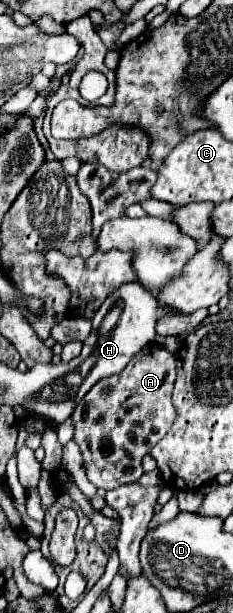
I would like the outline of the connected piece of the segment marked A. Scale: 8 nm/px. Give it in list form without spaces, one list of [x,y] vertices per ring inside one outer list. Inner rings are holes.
[[[152,342],[144,346],[128,366],[108,378],[96,382],[90,392],[76,404],[72,412],[74,440],[80,446],[86,478],[104,490],[114,490],[124,484],[138,482],[144,474],[142,458],[170,430],[172,388],[176,378],[176,356]]]

